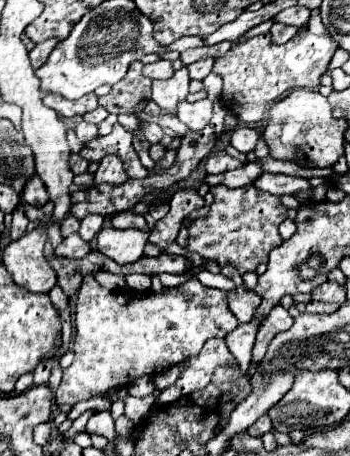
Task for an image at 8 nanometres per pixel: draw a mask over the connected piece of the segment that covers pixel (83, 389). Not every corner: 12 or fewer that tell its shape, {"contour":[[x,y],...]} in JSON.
{"contour":[[191,277],[133,297],[75,295],[59,405],[197,355],[239,321]]}

